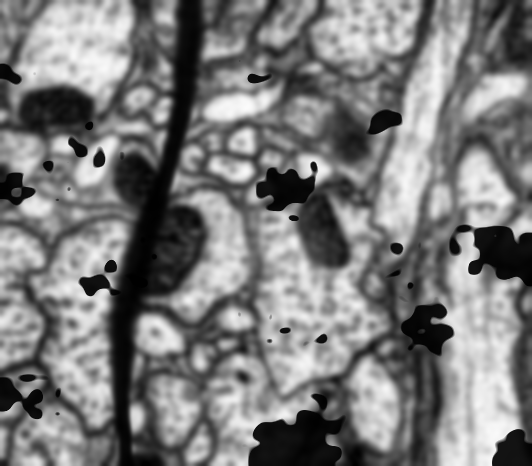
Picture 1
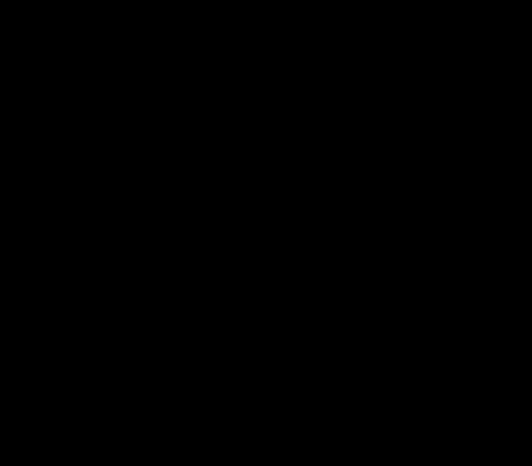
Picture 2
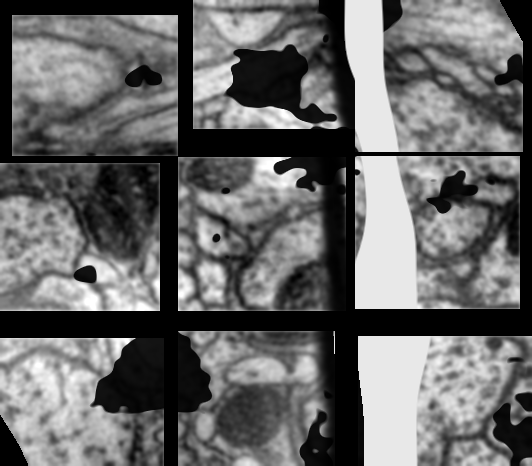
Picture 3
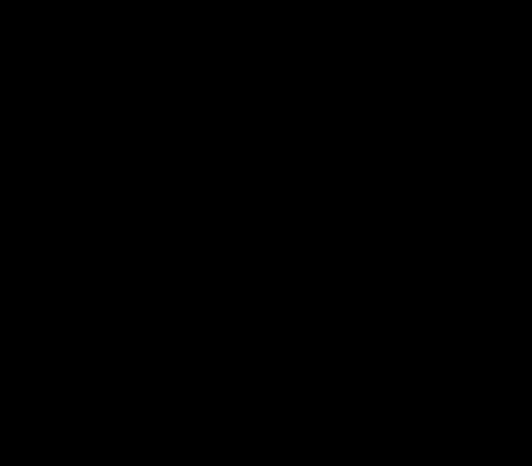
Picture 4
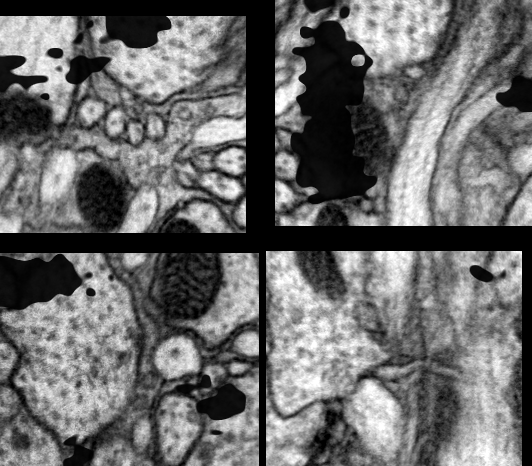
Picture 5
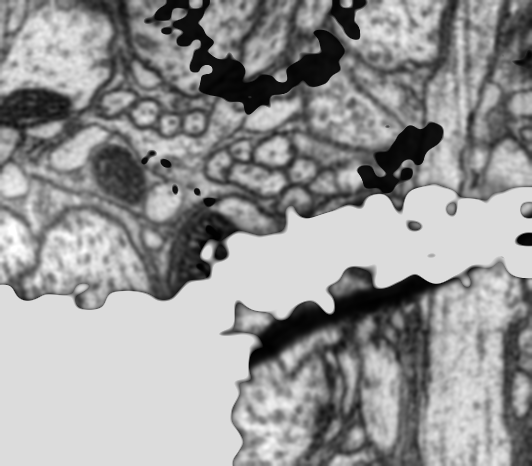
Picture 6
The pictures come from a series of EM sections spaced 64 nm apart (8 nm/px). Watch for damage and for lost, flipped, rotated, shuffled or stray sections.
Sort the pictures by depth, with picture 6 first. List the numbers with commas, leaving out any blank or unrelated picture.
6, 1, 5, 3

